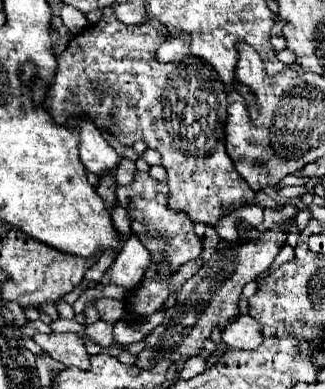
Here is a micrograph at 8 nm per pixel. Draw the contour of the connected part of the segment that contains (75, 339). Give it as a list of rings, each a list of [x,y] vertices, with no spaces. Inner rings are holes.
[[[37,333],[33,341],[63,365],[89,369],[89,353],[85,349],[85,339],[79,333]]]

